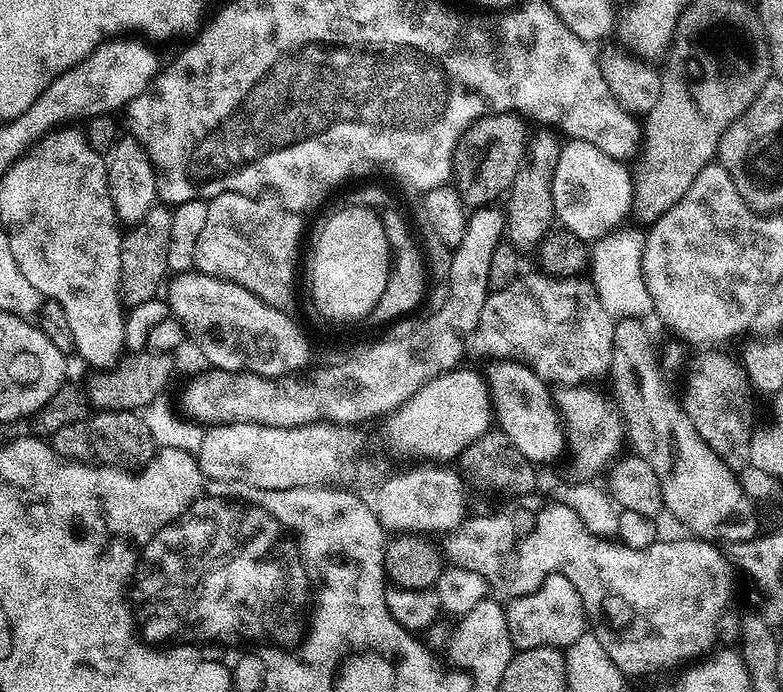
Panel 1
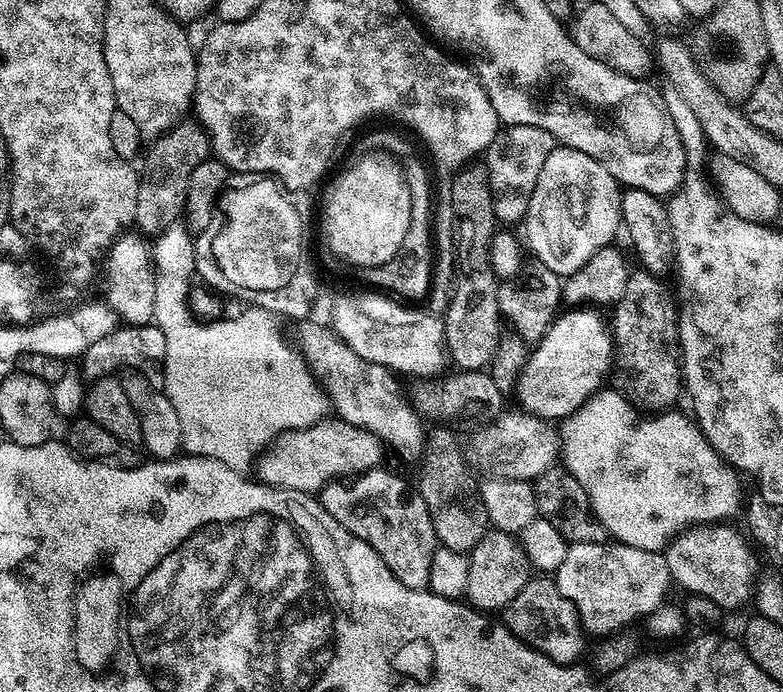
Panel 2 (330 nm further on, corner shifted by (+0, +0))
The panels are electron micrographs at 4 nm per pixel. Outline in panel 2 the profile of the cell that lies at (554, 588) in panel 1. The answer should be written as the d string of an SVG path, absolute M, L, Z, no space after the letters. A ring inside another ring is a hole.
M540 578L544 580L529 579L528 583L522 586L522 590L506 605L502 611L502 623L505 624L513 632L519 640L524 641L532 648L537 648L542 655L550 658L559 664L574 664L581 658L584 652L584 640L586 641L586 633L580 627L580 616L576 612L576 605L571 604L566 598L562 598L562 594L556 588L555 583L548 578Z

